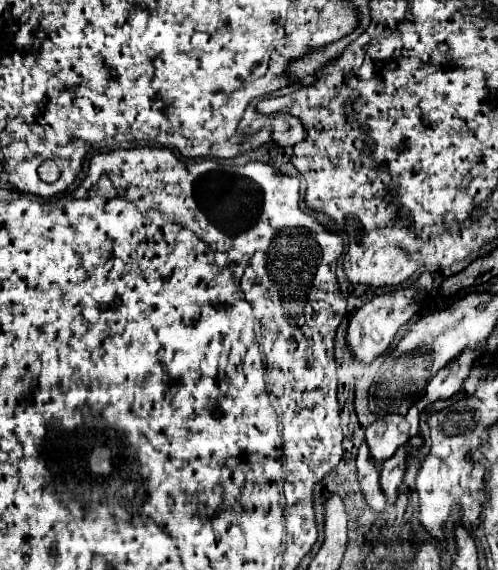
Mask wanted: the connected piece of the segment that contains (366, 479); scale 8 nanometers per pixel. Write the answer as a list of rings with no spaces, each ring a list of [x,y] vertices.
[[[366,443],[360,445],[358,451],[358,481],[362,487],[362,493],[366,497],[366,503],[374,509],[374,511],[382,511],[386,507],[386,497],[382,493],[380,487],[380,473],[378,473],[378,465],[372,459],[372,453],[368,449]]]

